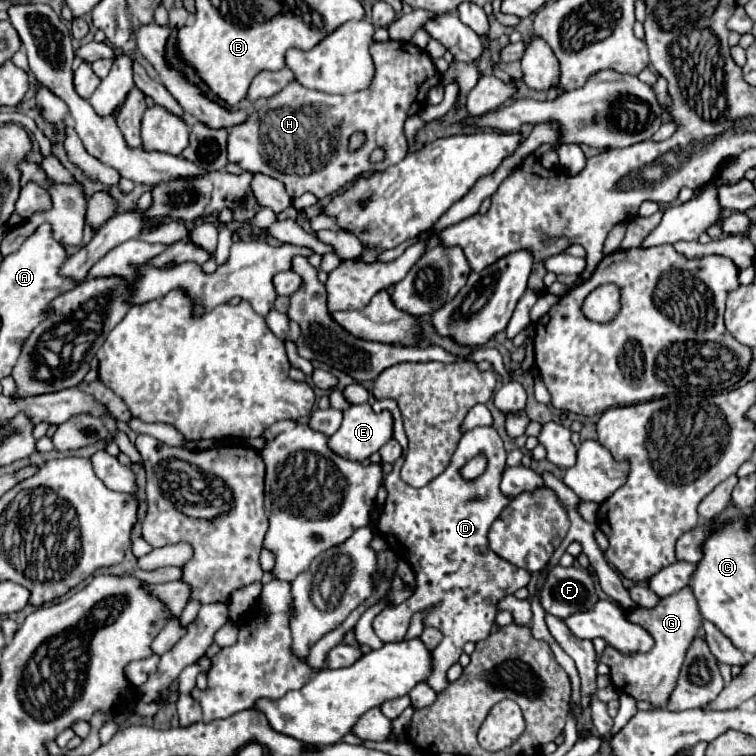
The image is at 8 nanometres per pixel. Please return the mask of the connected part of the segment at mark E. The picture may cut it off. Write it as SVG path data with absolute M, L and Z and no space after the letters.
M369 403L363 405L351 405L347 411L343 411L343 423L337 433L329 437L329 449L337 455L351 459L351 461L363 461L371 453L379 451L393 435L393 417L389 411L375 413Z

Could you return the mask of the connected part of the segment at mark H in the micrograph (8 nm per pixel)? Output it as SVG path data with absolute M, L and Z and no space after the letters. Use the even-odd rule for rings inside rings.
M391 39L373 43L371 57L375 63L375 77L363 91L329 95L307 89L293 79L293 83L279 95L273 95L273 99L257 99L249 119L237 127L229 127L229 163L237 163L243 171L263 173L281 181L293 199L307 191L325 199L361 175L383 171L399 163L409 153L403 125L411 115L425 109L427 93L441 83L441 73L435 69L427 51L407 41ZM355 133L363 133L365 143L349 151L349 139ZM375 147L385 149L385 161L369 161L369 153Z

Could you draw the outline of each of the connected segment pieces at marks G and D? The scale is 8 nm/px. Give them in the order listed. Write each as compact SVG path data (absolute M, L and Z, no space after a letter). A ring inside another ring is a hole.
M685 587L669 597L663 597L657 607L643 609L637 607L627 613L627 617L633 623L639 623L643 629L647 629L655 637L655 647L649 653L639 655L621 655L617 649L607 647L601 661L611 667L611 681L617 687L619 693L633 695L637 699L643 699L651 703L655 709L663 707L669 701L669 695L673 693L673 687L677 685L677 675L685 657L685 649L697 635L697 629L701 625L701 613L697 607L697 601L693 597L691 587Z
M475 427L459 439L447 469L425 487L417 489L401 481L399 471L404 463L403 457L393 463L393 471L385 477L387 499L377 529L385 537L389 549L399 559L409 563L417 575L417 589L401 605L385 607L373 619L373 629L385 643L403 641L411 615L415 611L427 611L424 625L435 627L443 634L442 641L432 651L435 663L433 673L427 679L435 693L441 693L449 685L447 671L457 663L463 653L463 645L467 641L483 641L491 635L491 625L497 615L497 601L525 587L531 577L529 571L511 565L489 547L489 527L509 505L509 499L499 491L501 471L507 467L505 457L507 453L497 431L493 427ZM481 451L487 453L489 459L487 471L469 483L459 475L459 469Z

